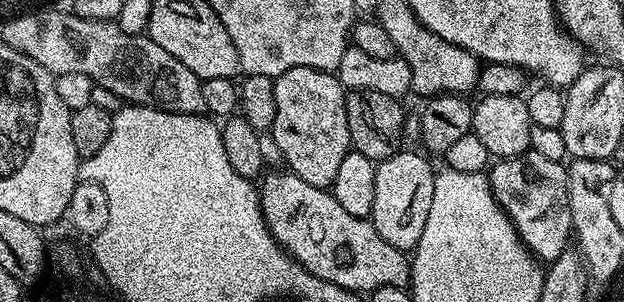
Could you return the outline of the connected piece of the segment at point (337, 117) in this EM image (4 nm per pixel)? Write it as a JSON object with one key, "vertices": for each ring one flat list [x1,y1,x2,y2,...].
{"vertices":[[290,68,275,83,274,124,270,133,278,144,283,165,307,184,331,187,342,160,352,150,344,85,335,73,318,68]]}

